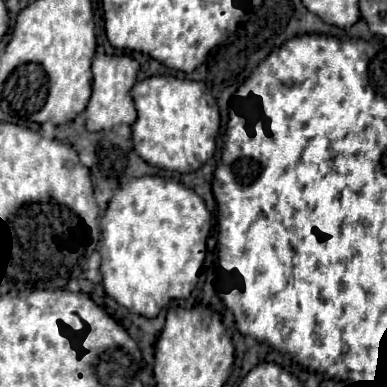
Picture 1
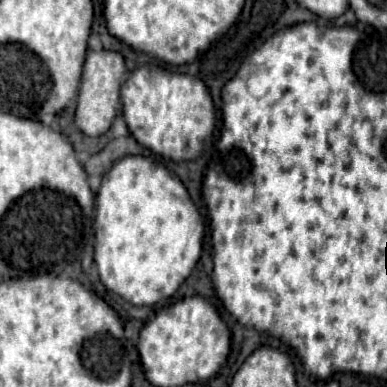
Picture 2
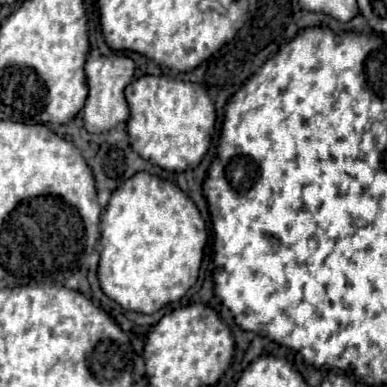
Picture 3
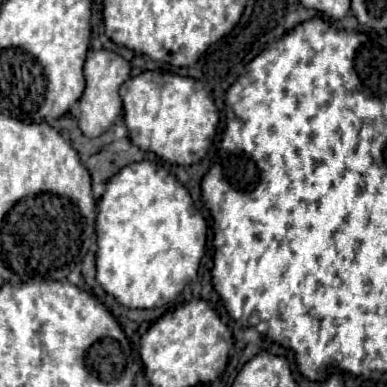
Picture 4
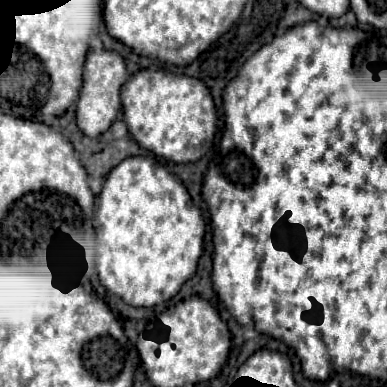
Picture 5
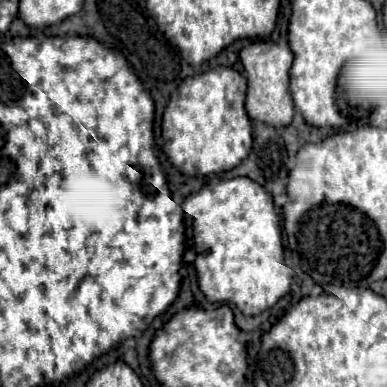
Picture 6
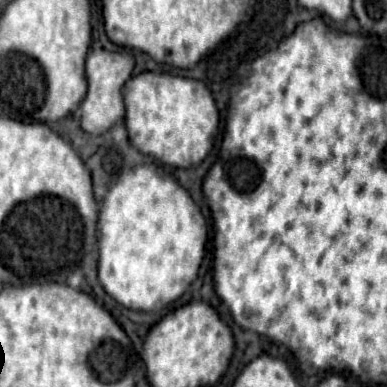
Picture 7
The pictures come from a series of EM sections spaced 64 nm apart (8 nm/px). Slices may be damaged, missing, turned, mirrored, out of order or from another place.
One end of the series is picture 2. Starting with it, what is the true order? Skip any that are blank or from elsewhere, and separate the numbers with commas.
2, 5, 4, 7, 3, 1, 6

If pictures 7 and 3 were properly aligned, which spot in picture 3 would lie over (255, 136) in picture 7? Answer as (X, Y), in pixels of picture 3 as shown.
(251, 133)

